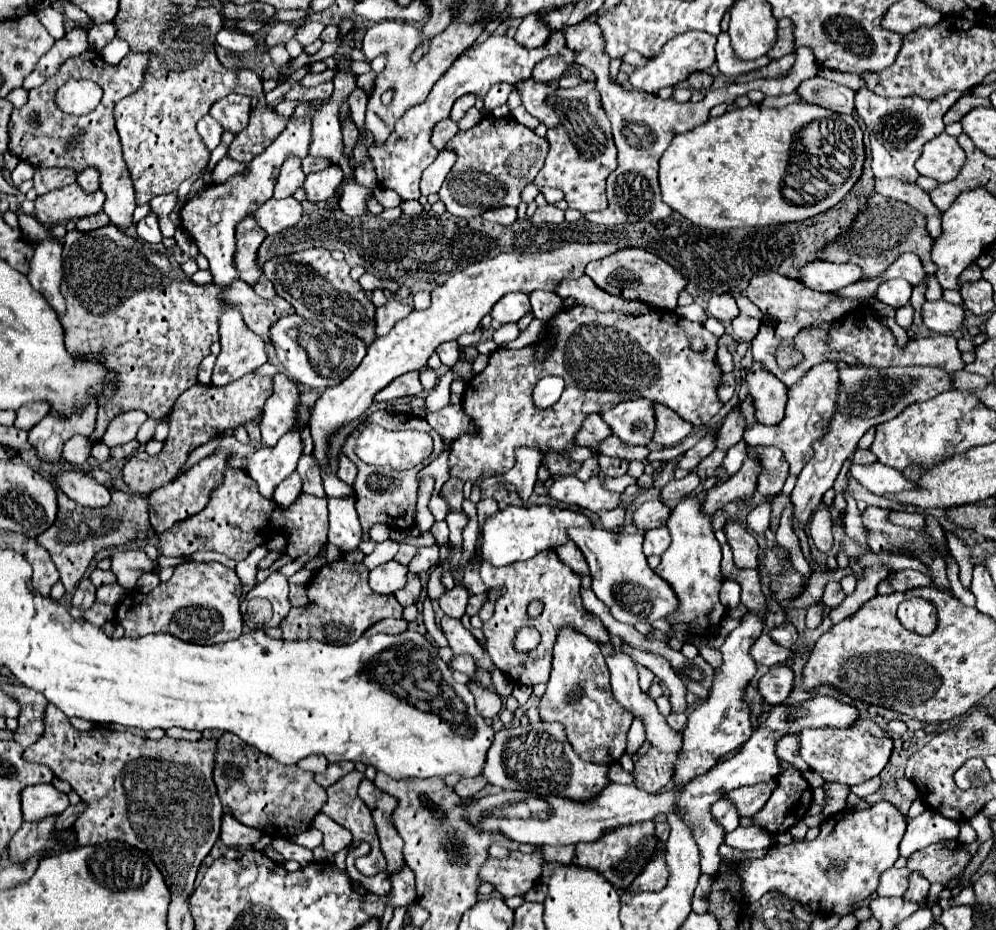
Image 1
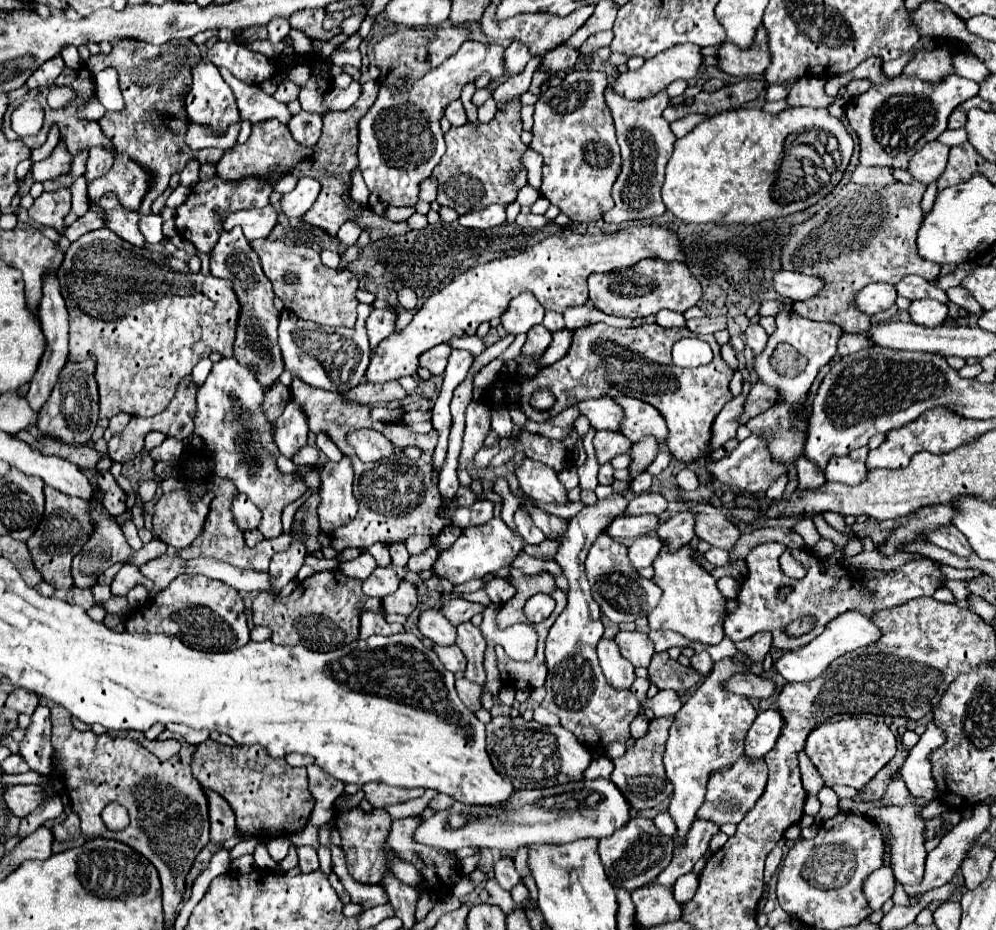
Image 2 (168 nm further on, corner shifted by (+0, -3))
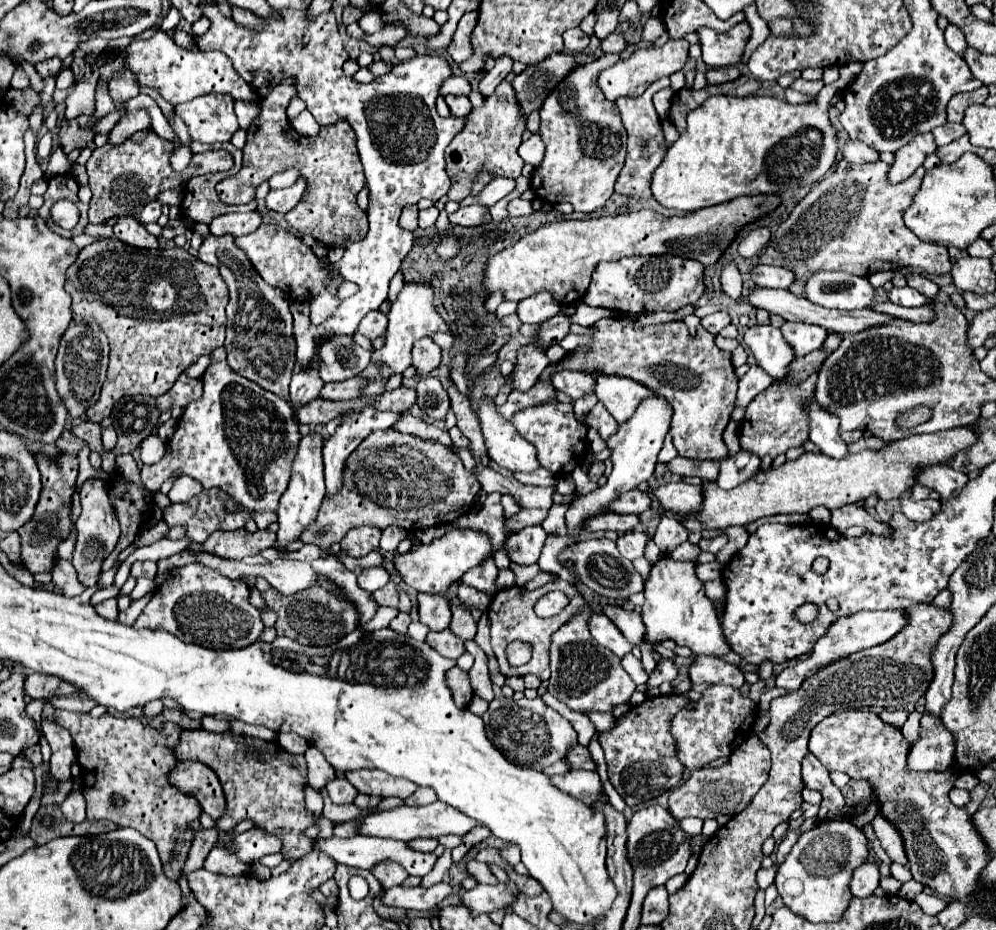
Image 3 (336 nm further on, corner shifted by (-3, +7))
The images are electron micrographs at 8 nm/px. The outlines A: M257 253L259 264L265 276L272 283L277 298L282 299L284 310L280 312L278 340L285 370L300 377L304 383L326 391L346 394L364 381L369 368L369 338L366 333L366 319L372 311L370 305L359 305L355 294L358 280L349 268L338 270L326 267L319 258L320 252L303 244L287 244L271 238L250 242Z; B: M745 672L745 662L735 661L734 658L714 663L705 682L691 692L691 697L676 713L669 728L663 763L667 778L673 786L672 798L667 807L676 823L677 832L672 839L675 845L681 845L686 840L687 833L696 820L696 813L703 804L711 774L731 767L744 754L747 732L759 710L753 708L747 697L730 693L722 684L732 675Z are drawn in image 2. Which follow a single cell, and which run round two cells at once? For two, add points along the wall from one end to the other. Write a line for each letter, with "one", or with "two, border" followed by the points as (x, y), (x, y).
A: two, border (359, 305), (356, 320), (350, 327), (332, 327), (315, 323), (284, 310)
B: one

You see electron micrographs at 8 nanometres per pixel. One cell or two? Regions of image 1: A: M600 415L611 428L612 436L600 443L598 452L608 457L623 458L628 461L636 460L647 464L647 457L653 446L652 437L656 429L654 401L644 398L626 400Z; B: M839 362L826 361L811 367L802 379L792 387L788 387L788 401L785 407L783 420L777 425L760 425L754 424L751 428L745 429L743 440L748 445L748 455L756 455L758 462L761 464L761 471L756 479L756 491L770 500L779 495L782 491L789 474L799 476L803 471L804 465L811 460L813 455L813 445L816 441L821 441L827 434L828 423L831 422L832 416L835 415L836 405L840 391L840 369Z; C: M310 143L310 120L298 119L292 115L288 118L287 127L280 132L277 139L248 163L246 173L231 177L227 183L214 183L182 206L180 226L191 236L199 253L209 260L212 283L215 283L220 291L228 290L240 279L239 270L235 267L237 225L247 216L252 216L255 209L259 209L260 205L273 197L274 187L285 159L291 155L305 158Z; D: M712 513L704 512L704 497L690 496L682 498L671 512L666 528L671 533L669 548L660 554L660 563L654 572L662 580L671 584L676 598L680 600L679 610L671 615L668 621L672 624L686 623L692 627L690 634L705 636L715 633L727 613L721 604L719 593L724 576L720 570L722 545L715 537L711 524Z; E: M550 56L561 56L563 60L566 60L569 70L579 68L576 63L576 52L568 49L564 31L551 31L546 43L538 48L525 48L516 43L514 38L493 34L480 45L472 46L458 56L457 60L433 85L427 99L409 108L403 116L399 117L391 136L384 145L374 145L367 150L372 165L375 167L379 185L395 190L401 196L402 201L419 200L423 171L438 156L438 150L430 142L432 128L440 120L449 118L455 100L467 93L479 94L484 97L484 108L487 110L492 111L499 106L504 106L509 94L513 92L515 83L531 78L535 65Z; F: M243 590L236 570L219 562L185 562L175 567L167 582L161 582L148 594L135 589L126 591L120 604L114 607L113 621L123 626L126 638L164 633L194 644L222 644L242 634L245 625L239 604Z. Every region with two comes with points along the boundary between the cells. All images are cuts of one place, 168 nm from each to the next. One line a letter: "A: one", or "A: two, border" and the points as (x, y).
A: two, border (612, 435), (616, 435), (630, 445), (650, 446)
B: two, border (748, 446), (754, 444), (773, 444), (786, 459), (790, 473)
C: one
D: one
E: two, border (514, 84), (507, 82), (496, 83), (486, 93), (485, 97)
F: one

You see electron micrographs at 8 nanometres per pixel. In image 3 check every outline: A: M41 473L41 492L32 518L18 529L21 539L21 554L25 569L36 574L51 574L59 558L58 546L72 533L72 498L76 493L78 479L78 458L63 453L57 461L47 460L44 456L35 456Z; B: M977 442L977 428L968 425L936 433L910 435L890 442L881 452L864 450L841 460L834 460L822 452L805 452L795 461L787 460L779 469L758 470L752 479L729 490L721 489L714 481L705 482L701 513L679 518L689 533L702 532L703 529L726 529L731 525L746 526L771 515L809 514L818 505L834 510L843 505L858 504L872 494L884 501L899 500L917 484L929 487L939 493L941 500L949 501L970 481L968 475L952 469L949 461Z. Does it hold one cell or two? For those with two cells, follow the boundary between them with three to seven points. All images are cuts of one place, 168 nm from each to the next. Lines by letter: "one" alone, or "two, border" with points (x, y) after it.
A: one
B: two, border (948, 464), (934, 464), (931, 467), (923, 467), (917, 477), (917, 483)

